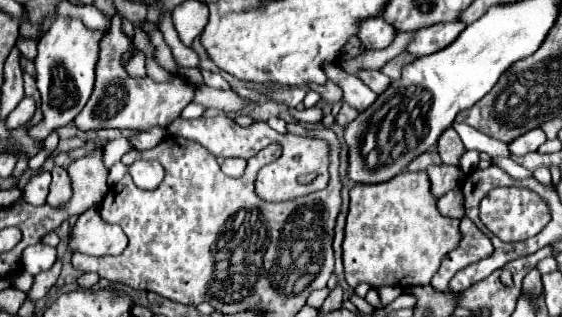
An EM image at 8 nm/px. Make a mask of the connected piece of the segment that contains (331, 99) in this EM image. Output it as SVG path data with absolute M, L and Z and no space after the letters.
M327 80L325 84L309 84L309 88L315 90L315 92L319 92L321 98L323 98L323 102L329 104L329 106L333 106L337 100L343 98L343 96L341 96L341 90L339 90L335 84L331 84L329 80Z

